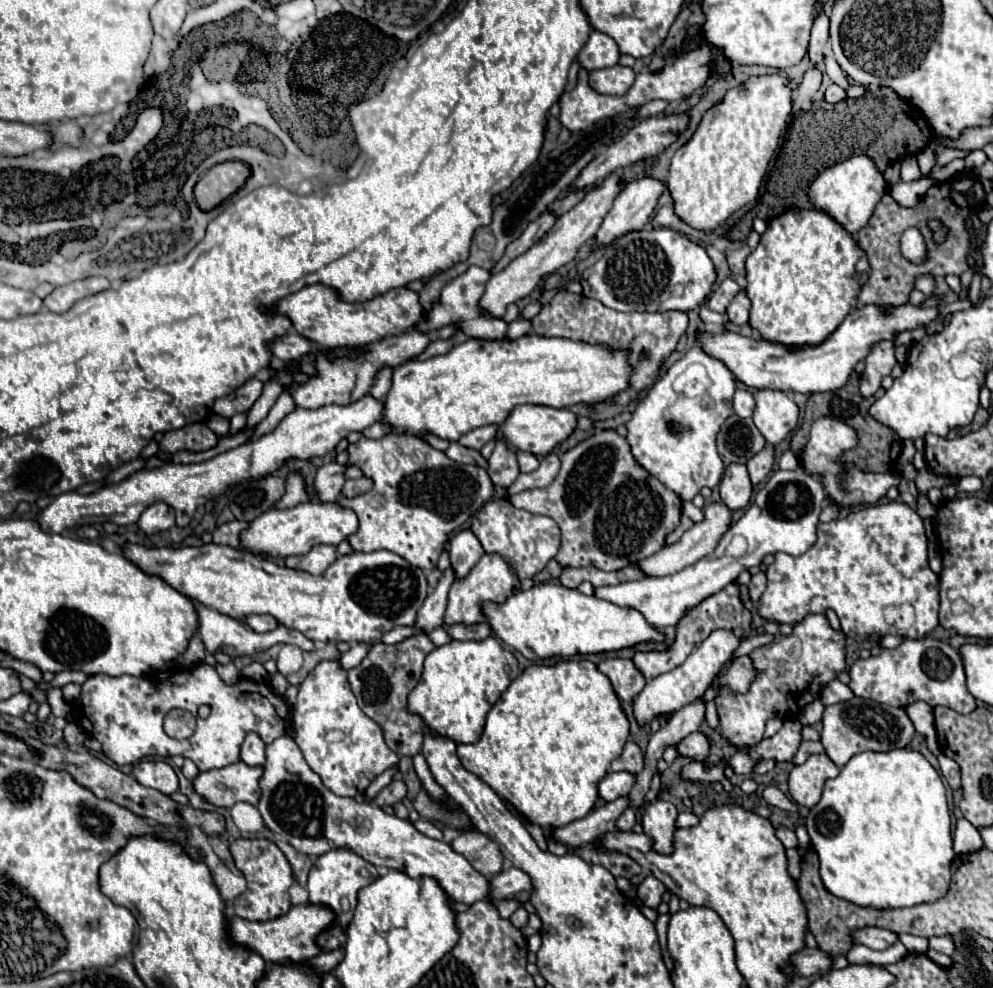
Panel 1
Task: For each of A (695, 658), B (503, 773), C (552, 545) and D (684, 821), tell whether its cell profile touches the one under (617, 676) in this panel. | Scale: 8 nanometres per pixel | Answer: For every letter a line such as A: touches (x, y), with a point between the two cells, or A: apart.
A: touches (639, 691)
B: touches (610, 681)
C: apart
D: apart

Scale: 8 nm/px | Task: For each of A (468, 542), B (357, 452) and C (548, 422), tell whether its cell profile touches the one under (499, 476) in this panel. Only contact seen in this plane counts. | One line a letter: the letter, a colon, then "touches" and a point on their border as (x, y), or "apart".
A: apart
B: touches (489, 477)
C: touches (507, 443)

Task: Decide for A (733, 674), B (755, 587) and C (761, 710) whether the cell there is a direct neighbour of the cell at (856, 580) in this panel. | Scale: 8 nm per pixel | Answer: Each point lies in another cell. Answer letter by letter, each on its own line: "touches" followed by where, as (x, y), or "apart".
A: apart
B: touches (765, 587)
C: touches (808, 614)

